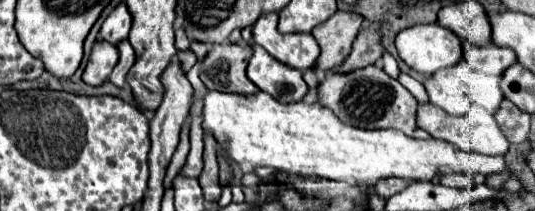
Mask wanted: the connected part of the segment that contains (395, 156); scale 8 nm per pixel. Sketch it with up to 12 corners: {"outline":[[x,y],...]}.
{"outline":[[207,91],[203,129],[253,167],[347,183],[503,175],[319,103]]}

